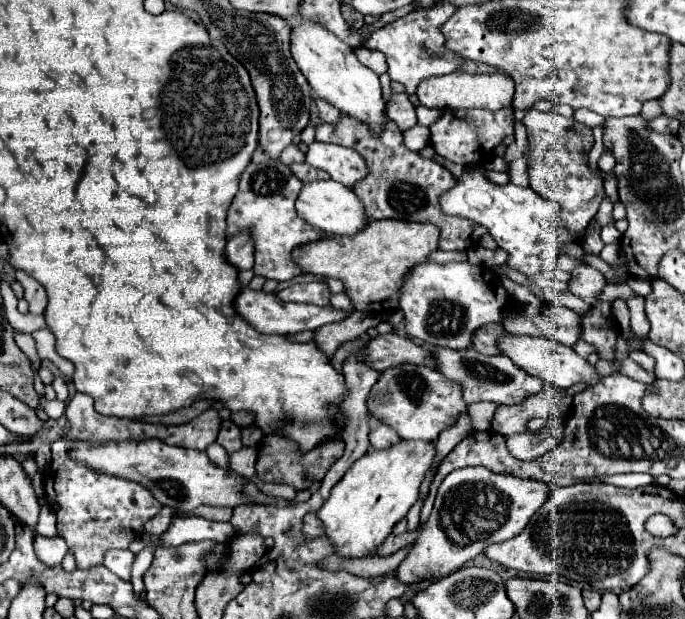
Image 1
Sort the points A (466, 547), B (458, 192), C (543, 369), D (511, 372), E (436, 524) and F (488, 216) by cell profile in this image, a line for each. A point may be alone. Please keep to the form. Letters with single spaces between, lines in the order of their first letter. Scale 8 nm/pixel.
A E
B F
C
D

